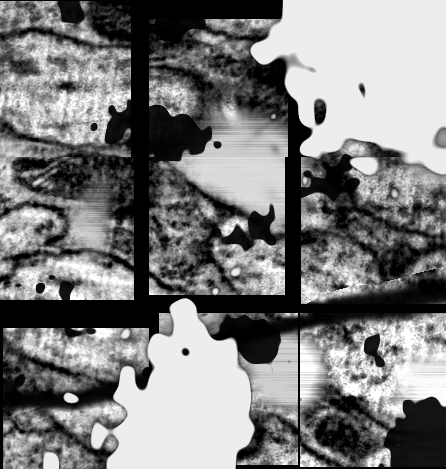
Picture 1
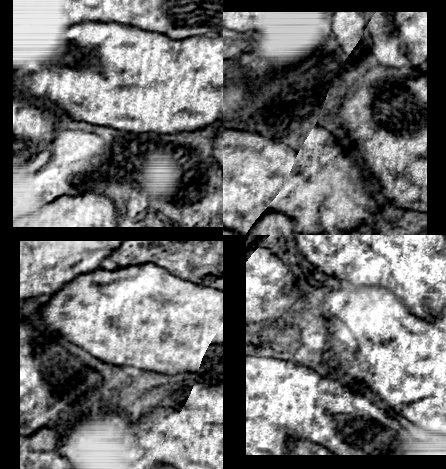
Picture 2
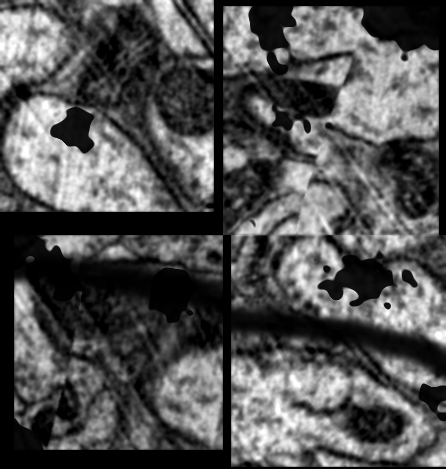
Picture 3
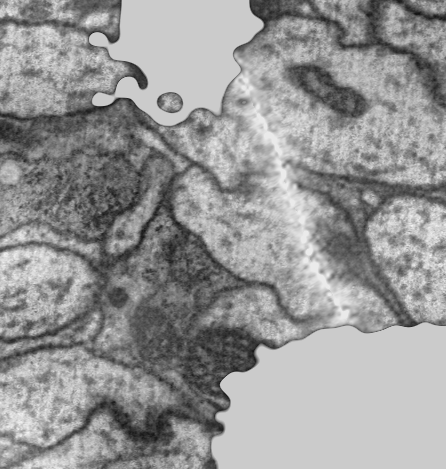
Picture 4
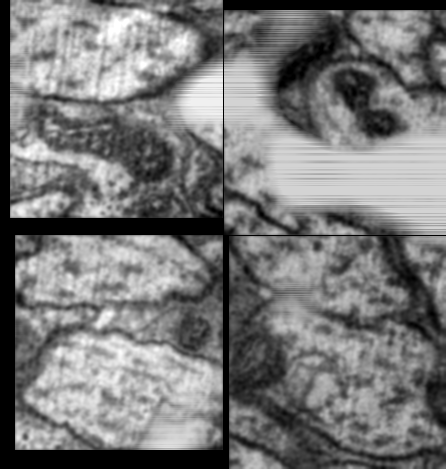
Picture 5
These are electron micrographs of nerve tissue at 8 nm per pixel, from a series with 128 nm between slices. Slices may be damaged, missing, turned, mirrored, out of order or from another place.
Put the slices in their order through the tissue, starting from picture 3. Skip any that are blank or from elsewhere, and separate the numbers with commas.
3, 2, 1, 5, 4

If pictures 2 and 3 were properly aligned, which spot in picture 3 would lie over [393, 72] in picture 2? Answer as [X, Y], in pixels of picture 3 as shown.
[172, 51]

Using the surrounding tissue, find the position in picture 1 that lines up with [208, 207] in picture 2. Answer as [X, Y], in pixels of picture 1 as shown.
[179, 211]

